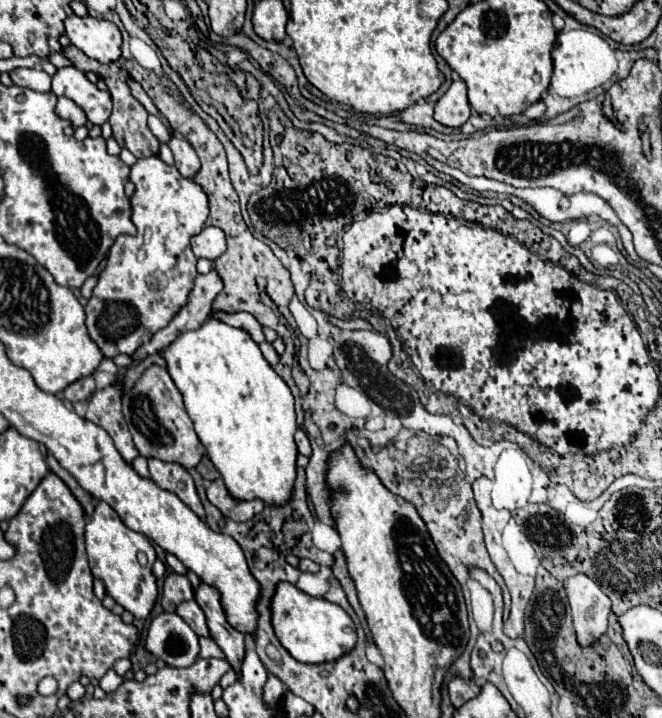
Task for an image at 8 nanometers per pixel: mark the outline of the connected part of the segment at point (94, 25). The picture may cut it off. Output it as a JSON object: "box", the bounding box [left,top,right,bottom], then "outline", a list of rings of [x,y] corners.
{"box":[64,15,122,63],"outline":[[[72,15],[64,25],[72,45],[84,51],[90,59],[100,63],[114,63],[120,59],[122,35],[112,21]]]}

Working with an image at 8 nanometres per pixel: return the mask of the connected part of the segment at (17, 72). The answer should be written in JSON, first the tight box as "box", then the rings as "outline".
{"box":[10,69,52,93],"outline":[[[14,69],[10,73],[10,79],[20,85],[20,87],[30,87],[34,91],[40,91],[40,93],[50,93],[50,83],[52,83],[52,77],[44,71],[36,71],[36,69]]]}

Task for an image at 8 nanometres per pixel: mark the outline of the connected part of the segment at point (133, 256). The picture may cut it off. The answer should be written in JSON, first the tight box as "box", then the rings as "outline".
{"box":[86,155,208,359],"outline":[[[152,155],[138,159],[130,167],[130,181],[136,191],[130,197],[132,205],[132,223],[136,225],[136,235],[120,235],[110,253],[106,269],[102,271],[98,285],[94,287],[92,297],[86,305],[86,327],[90,337],[96,341],[104,357],[112,359],[120,353],[132,355],[142,343],[146,343],[158,329],[166,327],[174,313],[186,303],[186,297],[192,289],[196,273],[196,257],[190,249],[190,237],[204,229],[208,219],[208,195],[196,181],[182,177],[174,165],[166,165],[160,157]]]}

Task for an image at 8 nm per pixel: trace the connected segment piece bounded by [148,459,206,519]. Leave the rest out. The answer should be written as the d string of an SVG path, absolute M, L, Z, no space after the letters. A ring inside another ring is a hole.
M148 459L148 467L150 467L150 477L154 479L154 483L166 491L176 493L200 519L204 519L204 507L198 499L194 481L190 477L190 473L176 465L176 463L164 463L160 459Z

